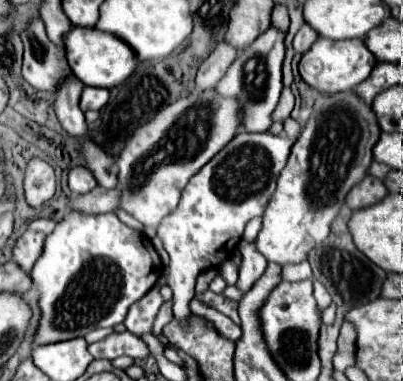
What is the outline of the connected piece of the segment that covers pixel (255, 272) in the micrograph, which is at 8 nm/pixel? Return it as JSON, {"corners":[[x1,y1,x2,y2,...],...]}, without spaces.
{"corners":[[243,243,239,247,241,251,241,269,239,269,239,281,237,281,237,289,241,293,247,293,253,283,263,275,267,261,263,261,263,257,259,257,259,253,255,253,253,243]]}

